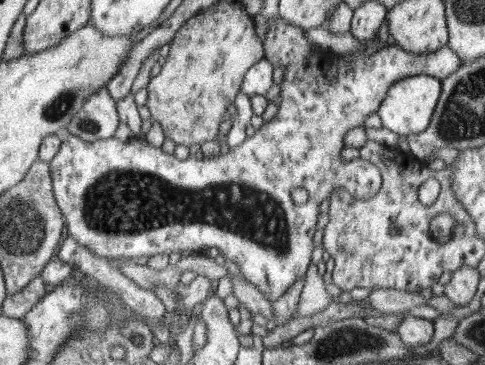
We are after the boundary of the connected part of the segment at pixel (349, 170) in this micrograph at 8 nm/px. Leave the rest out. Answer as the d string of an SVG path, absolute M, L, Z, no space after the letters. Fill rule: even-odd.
M279 18L266 19L265 39L262 40L265 47L265 60L273 63L274 66L279 66L285 70L285 75L281 82L281 94L278 99L279 111L273 116L271 120L264 121L263 125L255 131L251 138L246 138L243 143L236 147L231 147L227 154L220 154L216 158L204 158L197 160L196 158L188 157L186 160L178 160L174 155L167 155L162 147L157 147L149 144L147 141L142 142L131 138L125 142L111 137L103 141L85 142L81 138L73 135L63 135L59 151L55 157L50 161L50 170L54 178L54 190L58 197L59 206L62 207L63 214L66 215L67 232L77 243L87 247L93 251L95 255L107 257L113 260L115 257L131 257L134 260L141 258L141 256L153 256L167 252L170 254L175 251L190 251L199 252L199 250L210 250L215 246L218 248L221 255L226 260L231 260L239 267L239 270L244 274L244 277L257 287L259 292L269 300L271 303L276 301L287 290L290 290L294 282L306 274L307 269L310 268L311 262L315 262L315 228L317 228L317 218L326 211L328 199L331 198L331 193L335 188L343 188L347 192L354 194L357 198L363 198L364 201L374 197L382 188L382 170L373 163L365 159L353 159L350 162L341 160L341 150L347 147L346 135L358 127L367 126L367 118L371 118L371 114L379 114L379 107L382 101L385 100L386 94L398 81L407 77L414 77L415 75L428 74L435 78L445 79L459 69L462 64L462 59L459 54L450 48L449 44L442 46L441 49L435 50L434 53L416 53L403 50L403 47L395 45L393 42L386 44L383 49L373 53L367 57L353 57L351 61L338 62L334 60L333 54L335 52L323 49L319 45L314 45L306 37L306 31L292 26L285 20ZM292 188L305 188L309 197L307 201L302 204L293 203L291 200Z

